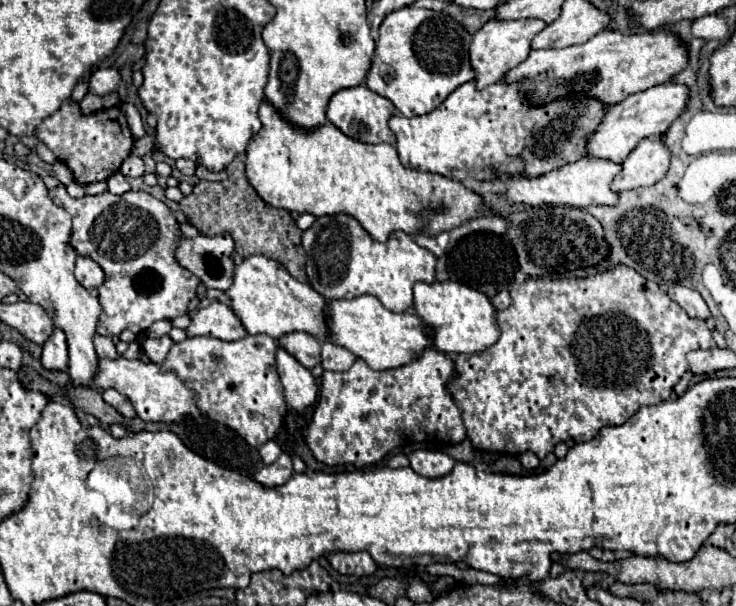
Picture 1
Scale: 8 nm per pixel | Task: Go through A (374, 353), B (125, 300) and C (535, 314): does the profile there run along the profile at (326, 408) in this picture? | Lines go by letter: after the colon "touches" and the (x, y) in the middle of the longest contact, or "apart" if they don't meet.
A: touches (392, 367)
B: apart
C: touches (453, 396)

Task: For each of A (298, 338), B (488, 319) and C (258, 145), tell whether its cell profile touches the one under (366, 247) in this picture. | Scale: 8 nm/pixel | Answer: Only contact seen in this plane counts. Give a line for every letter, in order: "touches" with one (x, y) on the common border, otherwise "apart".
A: apart
B: touches (413, 286)
C: touches (363, 226)

